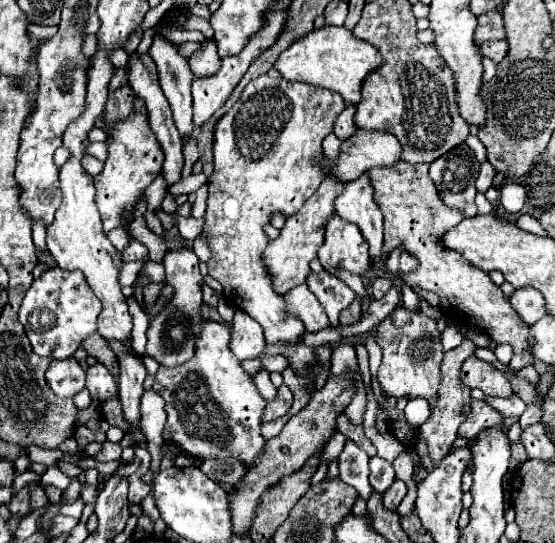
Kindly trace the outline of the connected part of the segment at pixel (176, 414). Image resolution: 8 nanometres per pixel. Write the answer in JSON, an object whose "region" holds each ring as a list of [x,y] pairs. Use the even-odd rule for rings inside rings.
{"region":[[[205,321],[203,331],[195,341],[195,357],[175,369],[159,367],[153,391],[165,399],[167,423],[163,429],[163,441],[179,447],[195,459],[233,457],[249,469],[265,451],[267,439],[261,435],[261,417],[267,401],[259,395],[251,375],[233,355],[229,341],[231,327]]]}

